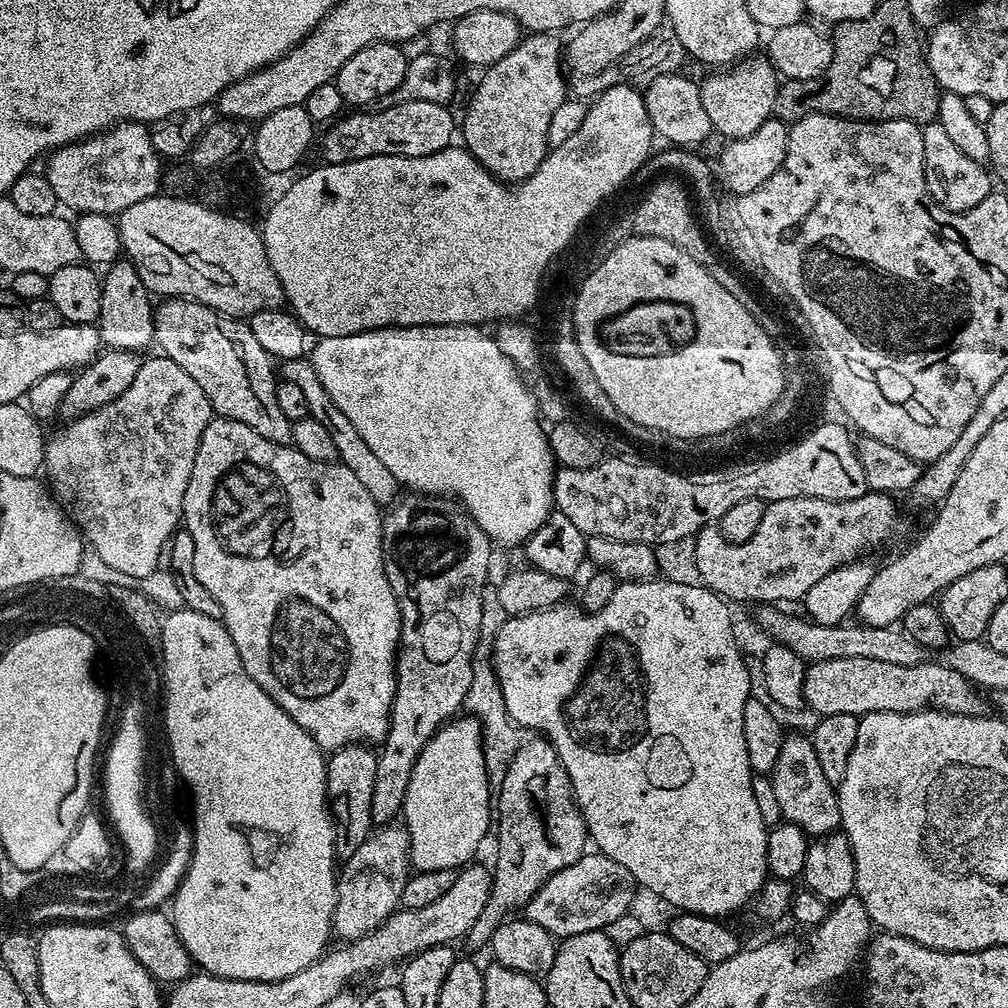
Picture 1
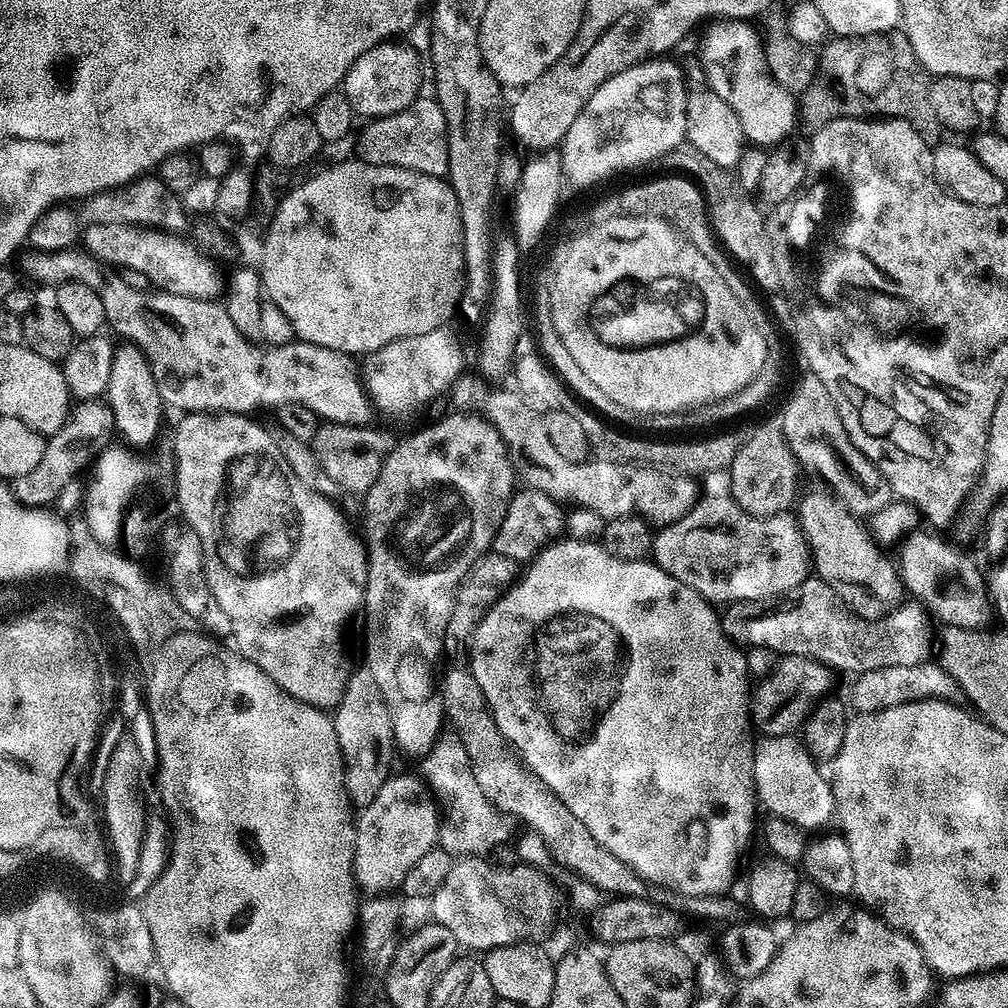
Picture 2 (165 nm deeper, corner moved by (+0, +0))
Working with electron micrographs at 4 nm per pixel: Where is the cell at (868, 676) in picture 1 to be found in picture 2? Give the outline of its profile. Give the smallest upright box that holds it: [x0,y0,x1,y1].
[750,656,833,736]

